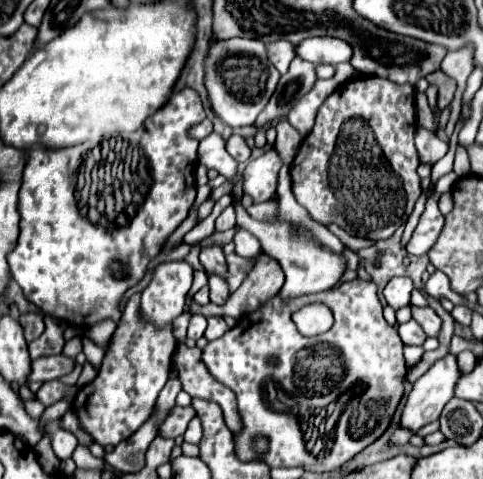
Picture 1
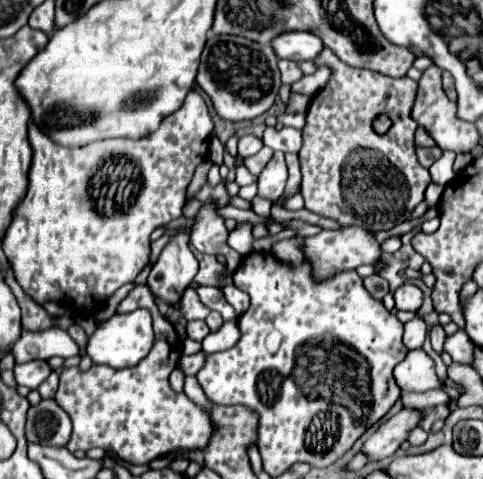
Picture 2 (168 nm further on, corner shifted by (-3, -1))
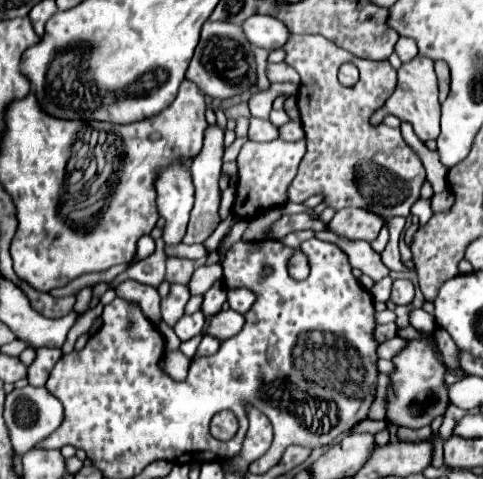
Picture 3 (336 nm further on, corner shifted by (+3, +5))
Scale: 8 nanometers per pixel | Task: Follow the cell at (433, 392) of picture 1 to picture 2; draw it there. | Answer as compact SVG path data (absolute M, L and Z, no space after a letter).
M402 408L388 422L384 422L364 444L362 452L370 456L370 460L382 460L392 456L402 442L408 440L408 434L420 426L424 412L418 408Z

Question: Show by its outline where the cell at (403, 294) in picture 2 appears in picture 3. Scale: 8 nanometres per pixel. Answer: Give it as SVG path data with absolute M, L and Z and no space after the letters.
M396 280L392 286L390 300L394 304L410 304L414 298L414 286L410 280Z

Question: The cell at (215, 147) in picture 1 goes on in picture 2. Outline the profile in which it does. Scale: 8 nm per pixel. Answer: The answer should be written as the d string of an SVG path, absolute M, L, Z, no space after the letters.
M340 228L340 230L322 230L316 236L308 236L302 240L304 260L308 260L312 268L312 276L316 280L328 280L346 270L356 270L362 264L374 264L380 258L380 244L372 238L370 232L362 228Z

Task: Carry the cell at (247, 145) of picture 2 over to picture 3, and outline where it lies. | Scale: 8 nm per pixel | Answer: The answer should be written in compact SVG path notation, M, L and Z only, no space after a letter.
M252 118L250 120L250 130L248 130L250 140L268 142L268 140L276 140L278 136L280 136L278 126L274 126L270 120L262 120L262 118Z

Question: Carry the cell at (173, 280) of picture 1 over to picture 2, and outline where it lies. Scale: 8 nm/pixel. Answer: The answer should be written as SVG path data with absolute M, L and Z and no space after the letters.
M182 232L170 240L150 270L148 286L152 294L174 306L182 300L184 290L194 282L198 260L188 248L188 234Z

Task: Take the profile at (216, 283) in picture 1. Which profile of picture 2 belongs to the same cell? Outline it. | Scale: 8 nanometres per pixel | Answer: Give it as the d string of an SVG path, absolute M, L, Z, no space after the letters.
M224 286L222 292L224 292L224 298L234 306L234 310L236 310L238 316L248 310L248 306L250 306L250 296L246 296L246 292L242 292L242 290L236 288L236 286Z

